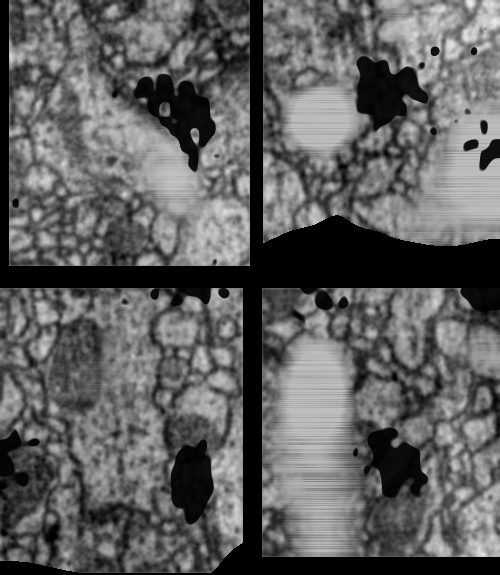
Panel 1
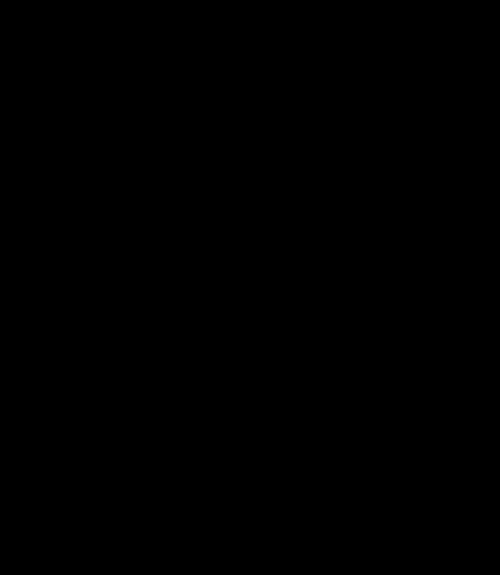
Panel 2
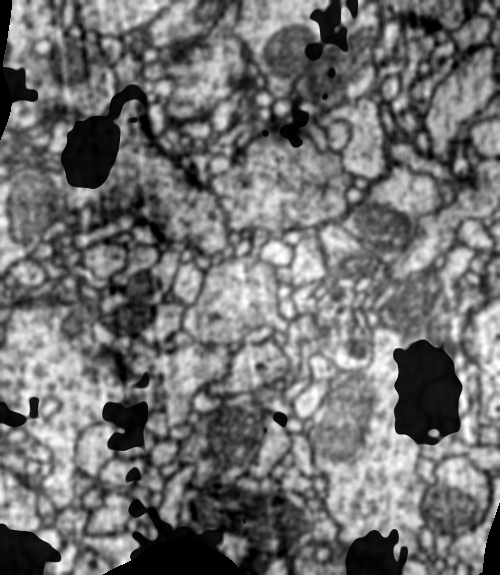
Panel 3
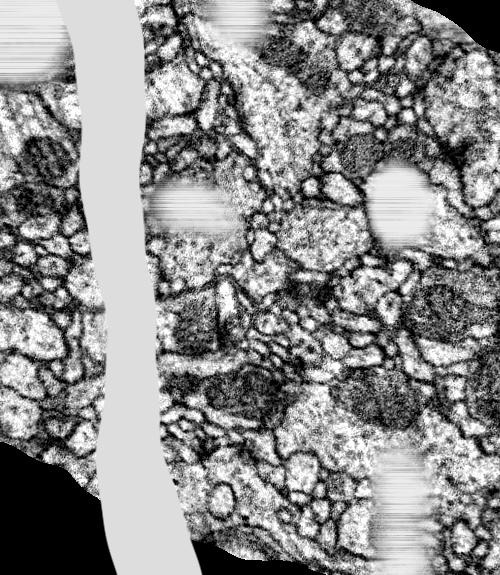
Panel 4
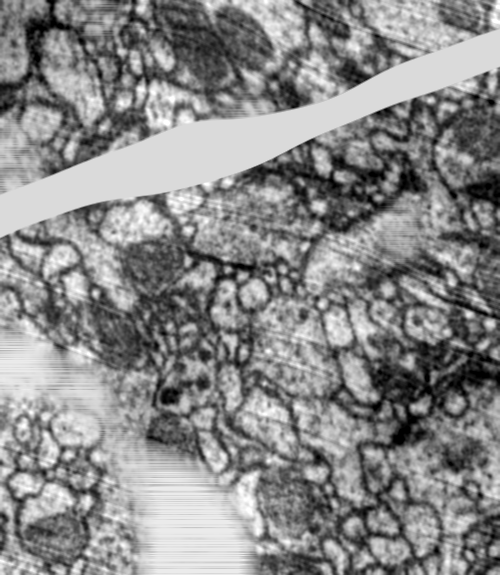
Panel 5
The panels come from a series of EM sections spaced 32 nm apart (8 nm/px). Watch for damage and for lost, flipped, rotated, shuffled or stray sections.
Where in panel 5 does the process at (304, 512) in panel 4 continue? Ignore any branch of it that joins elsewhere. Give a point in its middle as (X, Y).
(27, 461)

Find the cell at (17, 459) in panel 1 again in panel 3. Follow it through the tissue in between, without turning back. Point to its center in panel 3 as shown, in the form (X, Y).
(256, 527)

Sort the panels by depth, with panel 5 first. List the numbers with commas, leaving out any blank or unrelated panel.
5, 3, 1, 4

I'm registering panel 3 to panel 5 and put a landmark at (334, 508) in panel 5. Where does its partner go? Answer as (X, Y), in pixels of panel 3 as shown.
(186, 433)

